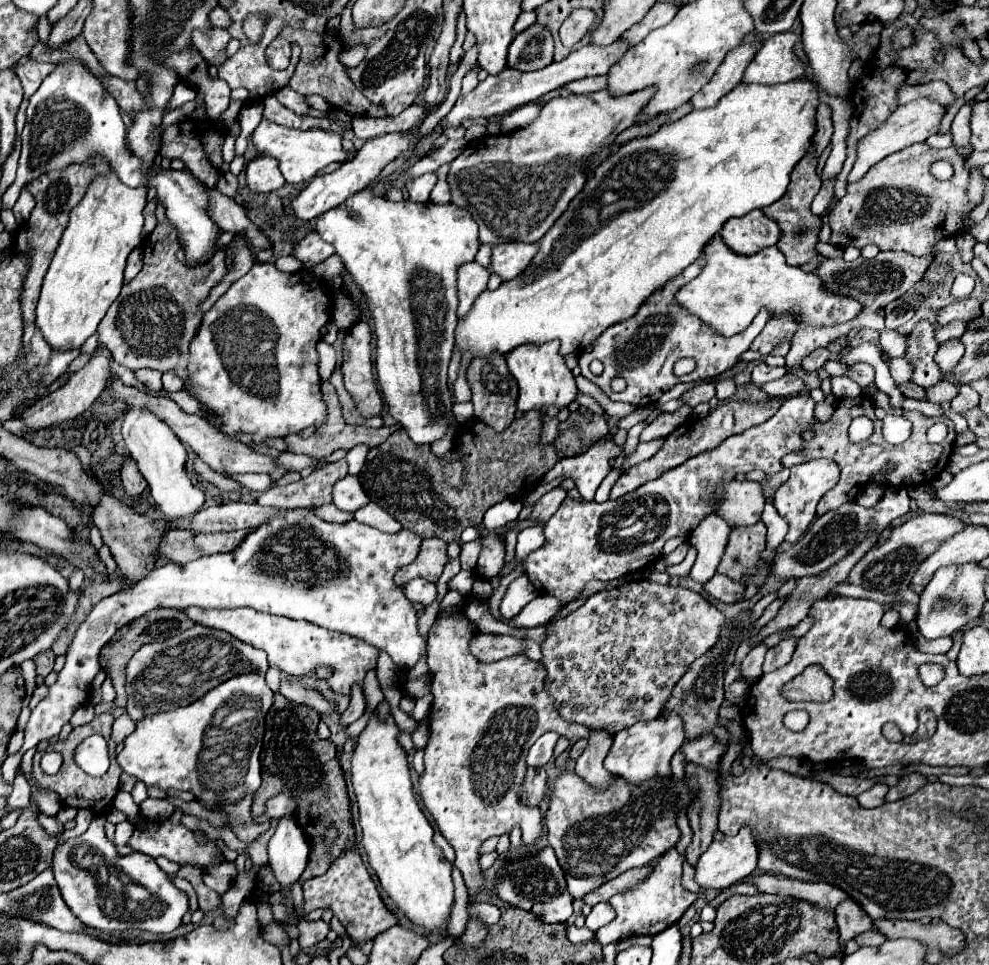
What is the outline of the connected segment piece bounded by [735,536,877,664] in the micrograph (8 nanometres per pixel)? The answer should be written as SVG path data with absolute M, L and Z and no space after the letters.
M867 536L867 540L863 540L863 544L859 544L859 548L855 548L855 552L851 552L851 556L845 556L843 560L839 560L839 564L835 564L835 568L829 568L827 572L821 572L819 576L803 576L803 578L799 578L799 580L797 580L797 584L795 584L795 588L793 588L793 592L785 598L783 606L779 608L779 614L777 614L771 622L767 622L767 624L765 624L765 628L761 628L761 630L759 630L753 638L743 640L743 642L739 644L735 662L737 662L737 664L741 664L741 660L749 654L749 650L751 650L753 646L757 646L759 642L763 642L767 636L771 636L771 634L775 634L775 632L779 632L779 630L787 630L787 628L797 626L797 624L799 624L799 622L807 616L807 610L809 610L809 606L811 606L815 600L825 598L833 586L837 586L839 582L845 582L845 580L847 580L847 576L849 576L851 568L859 562L859 558L861 558L861 556L863 556L863 554L865 554L865 552L867 552L873 544L877 544L877 536Z

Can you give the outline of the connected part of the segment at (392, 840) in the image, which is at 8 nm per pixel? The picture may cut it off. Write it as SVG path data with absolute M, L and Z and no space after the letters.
M373 710L373 714L371 714L371 718L369 718L369 722L367 722L367 726L363 728L363 732L359 734L359 738L357 738L357 744L355 744L355 748L353 748L353 756L351 756L351 782L353 782L353 790L355 790L355 796L357 796L357 804L359 804L359 816L361 816L361 828L363 828L363 848L365 848L365 852L367 852L367 860L369 860L369 864L371 864L371 868L375 870L375 874L377 874L377 878L379 878L379 882L381 882L381 886L383 886L383 890L391 896L391 900L399 906L399 910L411 920L411 922L415 922L415 924L419 924L419 926L423 926L427 932L439 932L439 934L447 934L445 930L441 930L443 926L447 926L447 922L449 922L449 916L451 916L451 906L453 906L453 882L451 882L451 864L445 860L445 856L443 856L443 852L441 852L441 848L439 846L435 846L435 842L433 842L433 826L429 824L429 820L427 820L427 816L423 814L423 810L419 808L419 802L417 802L417 796L415 796L415 790L413 790L413 782L411 782L411 776L409 776L409 762L407 762L407 754L405 754L405 750L401 748L401 744L399 744L399 728L397 728L397 724L395 724L395 720L393 720L393 716L389 714L389 716L385 716L383 720L377 716L377 712Z

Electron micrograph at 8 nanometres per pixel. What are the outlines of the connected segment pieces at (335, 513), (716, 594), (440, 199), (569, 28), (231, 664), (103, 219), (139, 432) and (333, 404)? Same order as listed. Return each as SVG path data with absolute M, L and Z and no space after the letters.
M327 504L327 506L321 506L321 508L313 508L317 516L323 516L323 520L327 522L349 522L353 518L353 514L349 512L343 512L339 508L335 508L333 504Z
M715 574L705 586L705 592L709 592L713 598L725 602L725 604L733 604L743 600L745 594L745 584L743 582L735 582L723 574Z
M447 164L437 170L439 180L437 180L437 184L435 184L433 192L431 192L431 202L435 202L435 204L447 204L451 200L449 184L447 184L447 174L449 174L449 166Z
M577 10L571 14L571 18L567 18L561 26L561 42L563 46L575 46L583 34L589 30L589 26L593 24L595 14L591 10Z
M201 624L191 626L179 636L163 642L141 646L127 662L125 690L127 690L127 714L131 720L141 720L155 712L169 712L205 696L221 682L239 676L243 672L267 672L267 656L231 634Z
M107 172L91 180L81 204L73 208L59 248L45 274L37 304L37 328L53 350L83 346L83 342L97 330L107 308L119 296L125 260L143 240L141 212L145 202L147 188L129 188L115 176L115 172Z
M127 408L125 412L125 422L121 428L121 434L125 438L125 444L131 452L131 458L137 462L139 472L149 484L149 492L153 502L161 508L167 520L183 520L183 518L193 518L195 512L205 502L203 490L193 486L191 478L185 472L185 462L187 462L187 450L185 446L177 440L177 436L171 432L167 424L163 424L159 418L155 418L151 412L141 410L141 408Z
M323 382L321 384L321 394L323 394L323 400L327 404L327 420L325 420L325 424L319 426L309 438L303 438L299 434L297 436L287 436L285 440L289 444L289 452L293 452L293 454L307 454L307 456L313 456L313 458L327 458L335 450L351 450L357 444L365 444L369 448L375 448L375 446L383 444L395 430L401 428L399 424L395 424L395 426L391 426L391 430L373 430L373 428L367 428L367 426L345 424L345 420L341 416L341 404L337 400L337 394L335 394L335 388L331 386L331 382Z

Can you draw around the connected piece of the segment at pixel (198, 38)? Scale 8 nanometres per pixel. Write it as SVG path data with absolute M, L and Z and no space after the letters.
M211 28L207 32L203 32L203 30L193 32L195 48L199 48L201 56L207 60L209 66L217 66L217 68L219 68L219 64L223 64L223 60L227 60L225 48L227 48L229 40L231 40L229 32L221 30L221 28Z

